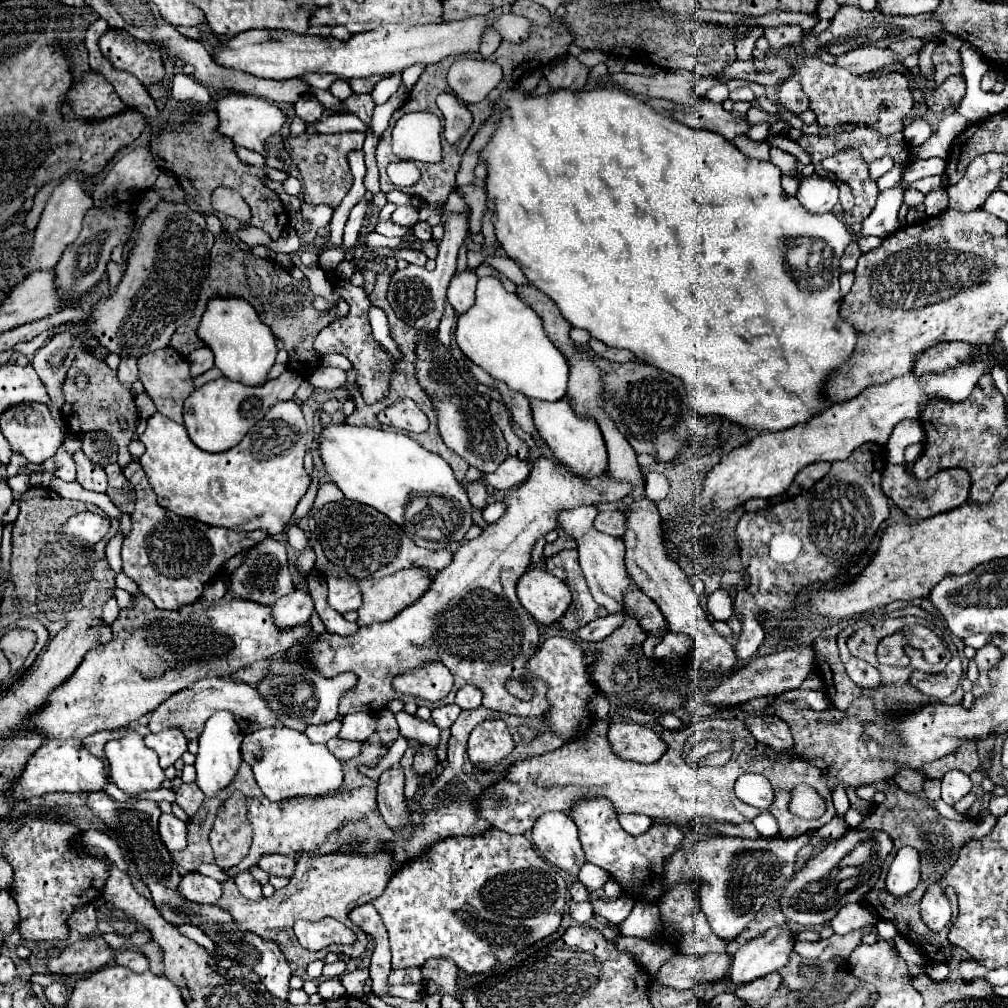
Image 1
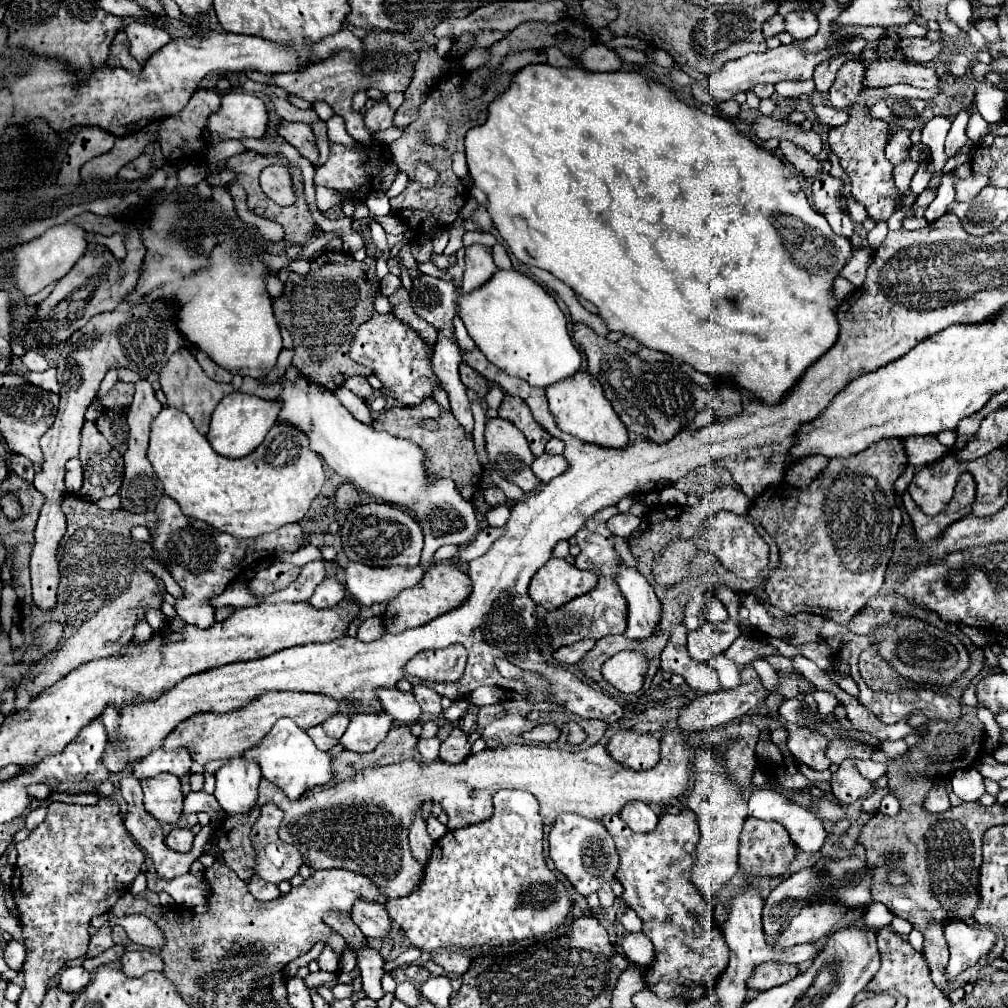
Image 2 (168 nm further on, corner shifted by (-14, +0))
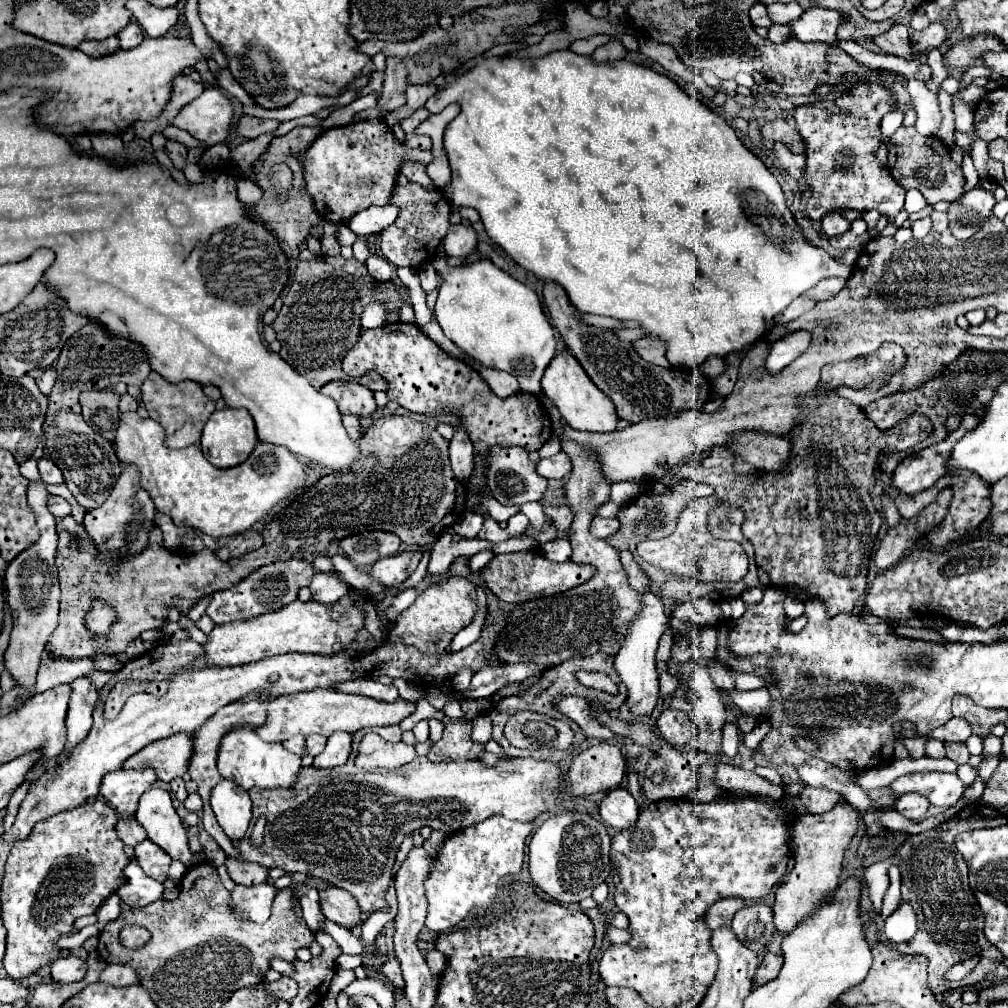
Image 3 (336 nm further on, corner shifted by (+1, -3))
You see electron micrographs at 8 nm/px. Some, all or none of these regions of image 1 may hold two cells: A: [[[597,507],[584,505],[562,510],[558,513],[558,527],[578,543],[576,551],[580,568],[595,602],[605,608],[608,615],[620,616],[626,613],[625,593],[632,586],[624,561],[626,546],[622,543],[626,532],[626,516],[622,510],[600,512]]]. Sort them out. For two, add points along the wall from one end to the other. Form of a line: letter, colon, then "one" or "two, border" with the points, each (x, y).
A: two, border (599, 511), (594, 517), (593, 525), (602, 533), (608, 533), (621, 538)

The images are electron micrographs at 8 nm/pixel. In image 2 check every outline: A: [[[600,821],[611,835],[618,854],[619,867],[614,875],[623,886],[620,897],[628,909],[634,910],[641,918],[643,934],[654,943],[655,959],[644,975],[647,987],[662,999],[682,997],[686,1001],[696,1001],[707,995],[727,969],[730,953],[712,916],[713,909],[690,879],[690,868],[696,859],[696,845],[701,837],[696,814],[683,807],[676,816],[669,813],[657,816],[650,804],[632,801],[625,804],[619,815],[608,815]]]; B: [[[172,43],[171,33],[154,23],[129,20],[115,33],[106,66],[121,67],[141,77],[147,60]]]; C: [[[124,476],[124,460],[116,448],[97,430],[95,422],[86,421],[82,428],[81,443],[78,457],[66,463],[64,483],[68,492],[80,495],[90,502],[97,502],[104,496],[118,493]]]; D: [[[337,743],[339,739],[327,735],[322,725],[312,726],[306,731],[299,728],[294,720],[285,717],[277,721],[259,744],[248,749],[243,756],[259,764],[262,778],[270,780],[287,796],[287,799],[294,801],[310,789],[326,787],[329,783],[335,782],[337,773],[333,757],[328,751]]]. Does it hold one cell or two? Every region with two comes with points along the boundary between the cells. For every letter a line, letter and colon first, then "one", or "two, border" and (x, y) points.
A: two, border (618, 816), (636, 832), (650, 831), (656, 826), (660, 816)
B: two, border (123, 28), (127, 38), (128, 51), (141, 65)
C: two, border (77, 457), (82, 465), (82, 484), (78, 494)
D: two, border (307, 731), (306, 733), (312, 741), (318, 747), (327, 751)

